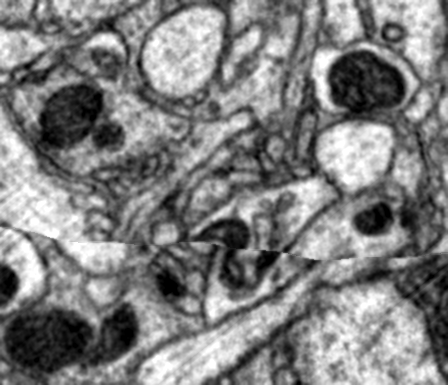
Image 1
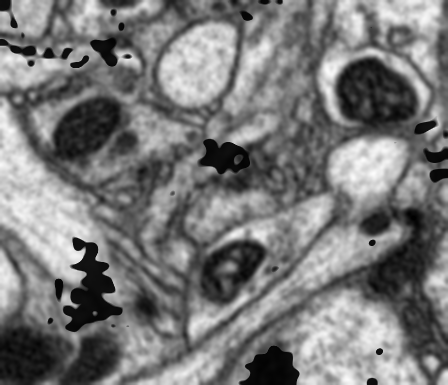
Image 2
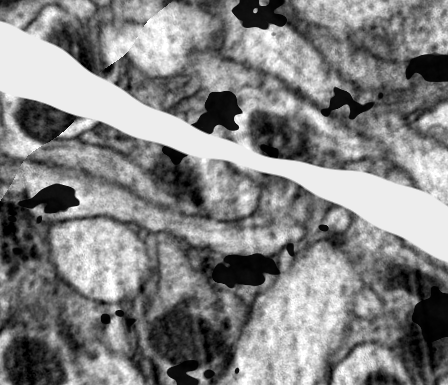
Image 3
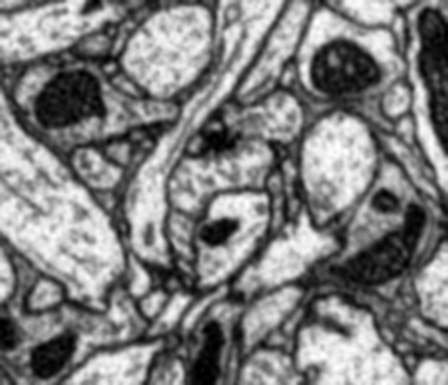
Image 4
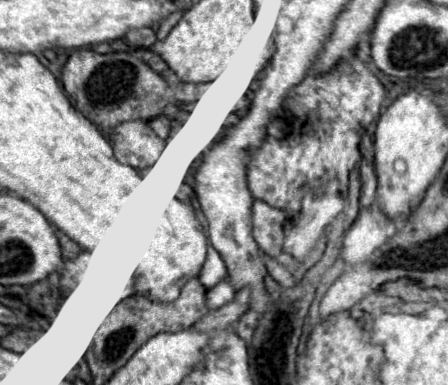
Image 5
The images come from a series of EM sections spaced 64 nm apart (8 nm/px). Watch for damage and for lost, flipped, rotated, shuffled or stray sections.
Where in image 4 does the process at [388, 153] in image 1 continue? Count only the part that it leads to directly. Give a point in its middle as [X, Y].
[338, 159]

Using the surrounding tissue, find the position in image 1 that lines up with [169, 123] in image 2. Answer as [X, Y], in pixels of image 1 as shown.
[153, 114]

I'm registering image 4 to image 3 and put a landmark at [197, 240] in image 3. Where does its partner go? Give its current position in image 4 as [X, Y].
[161, 145]

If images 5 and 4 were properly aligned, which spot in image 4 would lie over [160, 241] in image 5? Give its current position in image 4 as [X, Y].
[78, 246]

